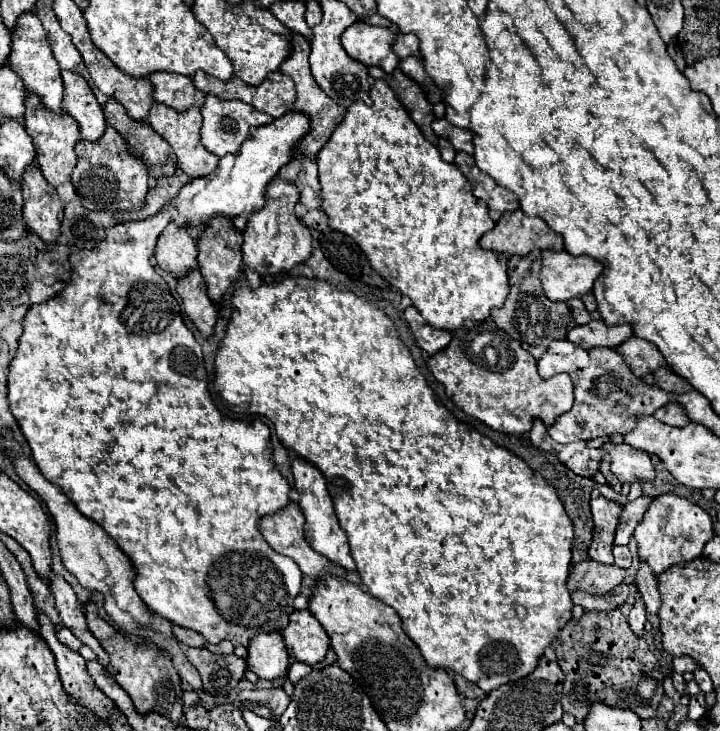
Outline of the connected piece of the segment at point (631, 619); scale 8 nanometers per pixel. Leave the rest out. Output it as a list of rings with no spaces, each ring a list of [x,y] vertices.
[[[636,592],[634,596],[634,608],[632,612],[628,614],[628,624],[632,626],[632,630],[636,634],[644,634],[644,622],[646,622],[646,606],[644,606],[644,600],[640,596],[640,592]]]

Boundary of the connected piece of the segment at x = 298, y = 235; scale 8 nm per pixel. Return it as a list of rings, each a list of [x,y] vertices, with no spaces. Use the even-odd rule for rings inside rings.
[[[274,178],[266,188],[266,204],[256,210],[246,224],[244,230],[244,268],[256,270],[260,276],[278,276],[292,272],[298,264],[304,264],[312,254],[312,234],[302,220],[296,218],[294,206],[300,194],[292,182],[284,182]]]

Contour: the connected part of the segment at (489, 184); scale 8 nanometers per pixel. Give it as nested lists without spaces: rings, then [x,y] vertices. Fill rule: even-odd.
[[[482,176],[482,180],[474,186],[476,188],[476,196],[482,198],[488,204],[490,210],[490,218],[496,222],[504,212],[514,212],[520,208],[518,198],[508,192],[506,188],[500,188],[490,176]]]

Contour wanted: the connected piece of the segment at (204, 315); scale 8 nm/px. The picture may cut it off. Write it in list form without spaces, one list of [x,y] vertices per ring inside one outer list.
[[[194,270],[190,276],[178,280],[178,294],[184,302],[184,310],[188,318],[196,324],[200,334],[204,338],[212,336],[216,320],[218,320],[218,312],[206,294],[206,282],[202,274]]]

